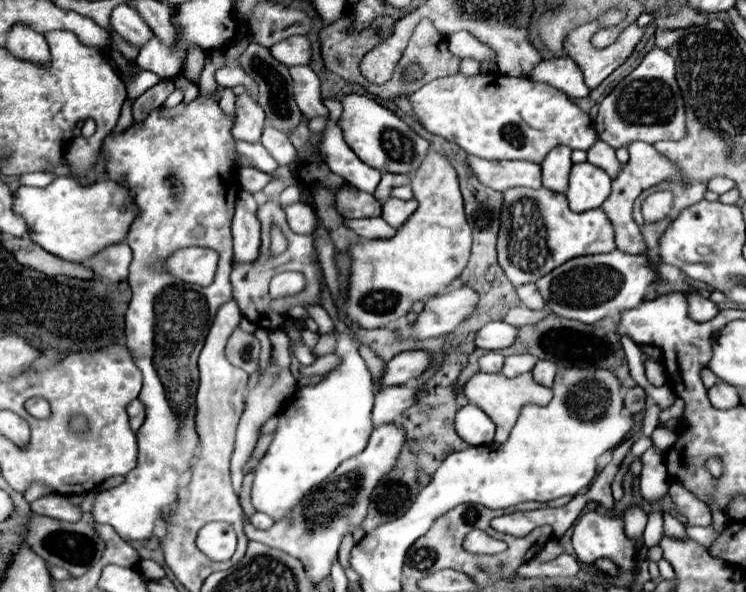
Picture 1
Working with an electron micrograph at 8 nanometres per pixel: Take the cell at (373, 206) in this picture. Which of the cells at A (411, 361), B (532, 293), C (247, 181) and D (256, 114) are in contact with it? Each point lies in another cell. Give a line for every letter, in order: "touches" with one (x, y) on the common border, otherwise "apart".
A: apart
B: apart
C: apart
D: apart

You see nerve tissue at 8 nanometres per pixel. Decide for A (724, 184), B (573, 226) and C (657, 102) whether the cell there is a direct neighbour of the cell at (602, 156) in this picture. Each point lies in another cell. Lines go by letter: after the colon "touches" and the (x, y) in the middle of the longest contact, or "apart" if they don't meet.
A: apart
B: apart
C: touches (606, 143)

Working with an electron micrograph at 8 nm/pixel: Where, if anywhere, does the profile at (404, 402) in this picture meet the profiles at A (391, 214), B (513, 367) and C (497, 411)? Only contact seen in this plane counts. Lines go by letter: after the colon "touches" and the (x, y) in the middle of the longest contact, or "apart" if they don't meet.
A: apart
B: apart
C: apart

